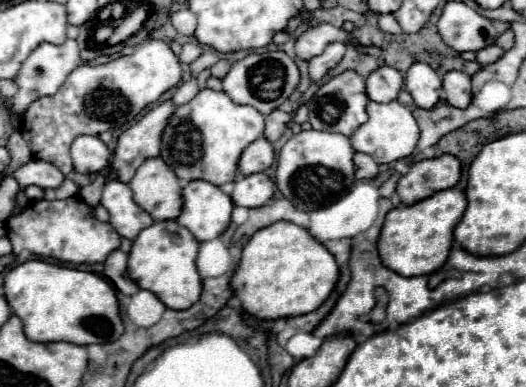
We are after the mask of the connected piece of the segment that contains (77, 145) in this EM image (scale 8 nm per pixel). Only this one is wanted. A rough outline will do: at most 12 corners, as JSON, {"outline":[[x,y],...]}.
{"outline":[[92,135],[72,143],[78,173],[98,173],[110,165],[106,143]]}

